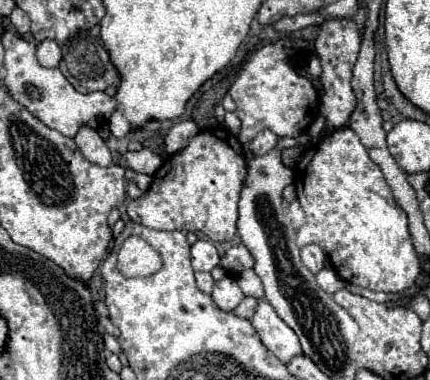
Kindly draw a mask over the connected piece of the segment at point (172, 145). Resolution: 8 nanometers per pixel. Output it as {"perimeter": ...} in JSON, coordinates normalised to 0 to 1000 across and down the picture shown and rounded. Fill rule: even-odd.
{"perimeter":[[[416,318],[407,329],[398,329],[398,339],[384,350],[384,397],[393,408],[421,397],[430,387],[430,376],[463,345],[463,334],[449,318]]]}

